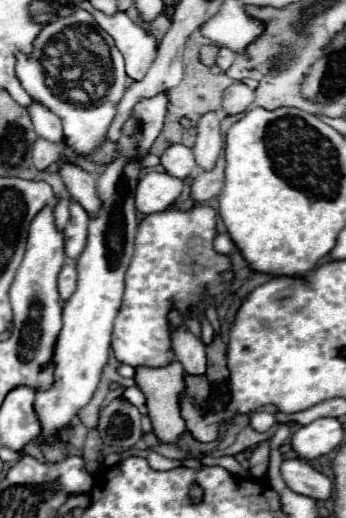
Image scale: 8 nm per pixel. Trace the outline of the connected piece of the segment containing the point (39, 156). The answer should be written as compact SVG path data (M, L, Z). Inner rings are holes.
M38 138L32 146L32 160L38 170L46 170L50 164L60 160L62 146L56 146L54 142L48 142L44 138Z

